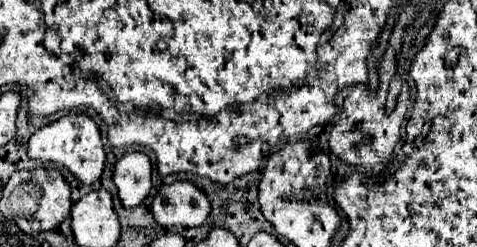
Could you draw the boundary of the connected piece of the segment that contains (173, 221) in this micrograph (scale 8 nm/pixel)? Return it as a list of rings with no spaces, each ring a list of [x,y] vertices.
[[[175,181],[155,195],[151,211],[161,227],[199,227],[209,217],[211,205],[207,195],[193,183]]]

